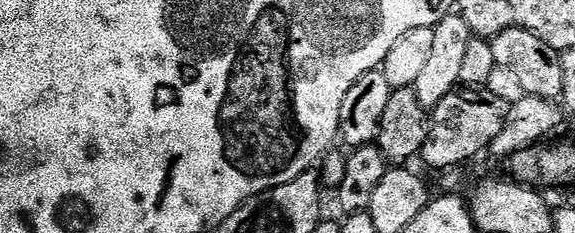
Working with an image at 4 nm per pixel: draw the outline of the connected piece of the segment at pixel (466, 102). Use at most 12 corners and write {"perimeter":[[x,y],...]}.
{"perimeter":[[456,88],[430,114],[421,161],[434,170],[489,151],[510,111]]}

